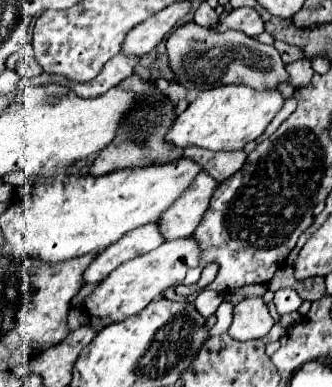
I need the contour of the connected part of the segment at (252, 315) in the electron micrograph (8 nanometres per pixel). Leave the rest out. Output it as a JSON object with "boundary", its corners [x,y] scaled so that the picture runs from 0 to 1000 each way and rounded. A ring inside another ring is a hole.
{"boundary":[[[738,770],[702,796],[702,832],[690,842],[690,863],[720,884],[744,884],[804,868],[822,837],[828,827],[816,822],[786,770]]]}

